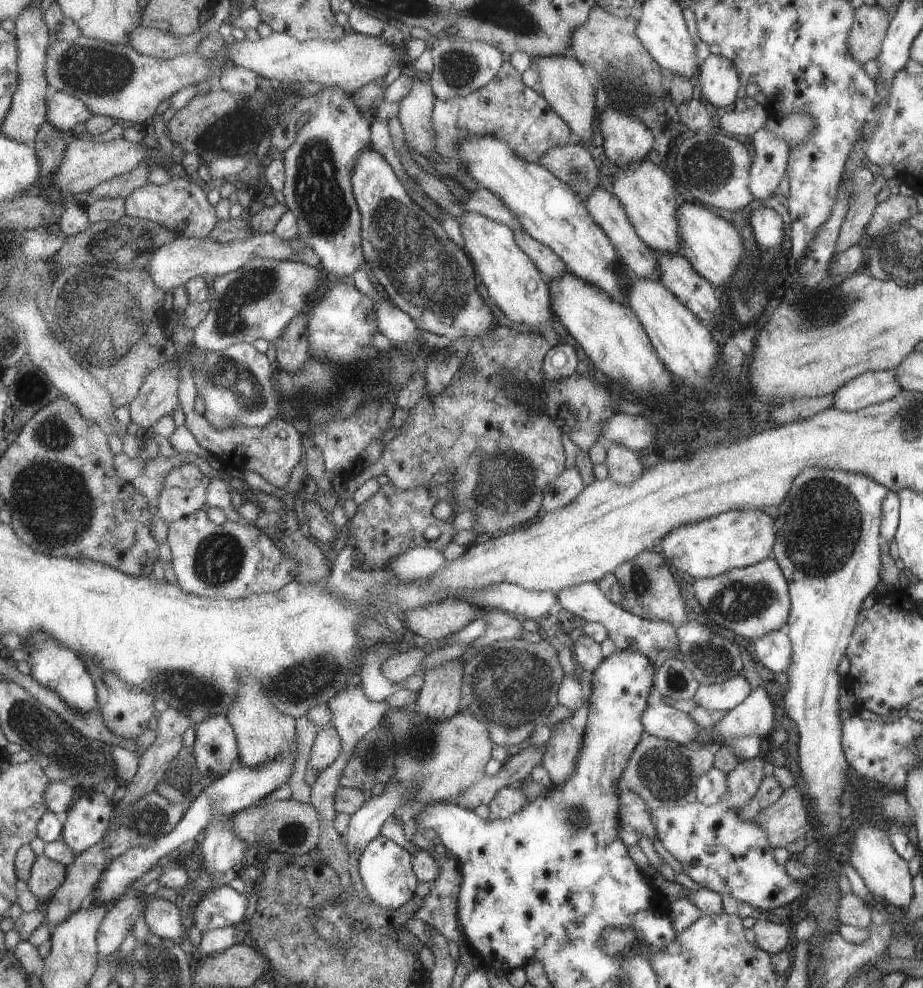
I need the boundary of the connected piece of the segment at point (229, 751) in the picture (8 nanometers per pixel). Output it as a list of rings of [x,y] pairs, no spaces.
[[[212,714],[212,717],[201,720],[199,723],[194,724],[194,727],[194,760],[198,764],[200,772],[204,777],[212,773],[226,774],[230,770],[230,766],[236,764],[239,758],[238,739],[227,716],[223,714]]]

